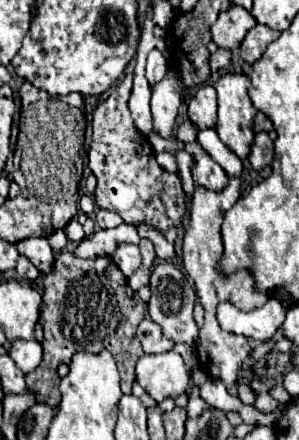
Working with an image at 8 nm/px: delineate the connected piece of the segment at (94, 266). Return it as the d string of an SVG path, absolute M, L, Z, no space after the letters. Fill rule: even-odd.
M63 256L57 266L57 272L49 272L43 276L45 294L39 318L45 332L43 362L33 374L25 376L27 388L37 394L39 402L57 408L61 400L57 384L57 366L61 362L69 364L69 358L77 350L97 352L107 348L117 360L123 394L131 394L131 386L135 382L135 362L143 356L135 332L141 320L145 318L147 304L137 300L135 292L129 288L125 274L121 274L121 270L113 266L113 260L109 256L99 256L93 260L85 260L79 256ZM77 268L81 272L79 278L83 280L71 280L75 278Z

